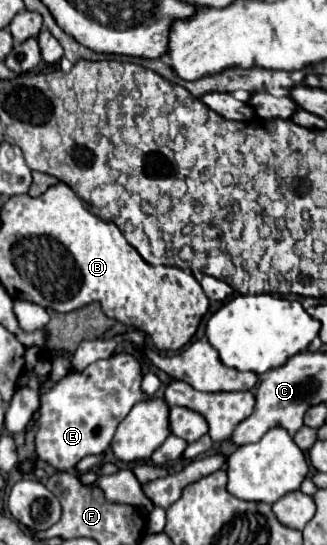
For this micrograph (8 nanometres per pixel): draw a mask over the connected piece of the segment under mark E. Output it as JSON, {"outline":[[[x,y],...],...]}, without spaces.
{"outline":[[[126,353],[114,355],[110,359],[100,359],[92,365],[88,365],[84,369],[84,373],[70,371],[58,383],[52,383],[48,379],[44,383],[44,387],[40,389],[40,425],[34,435],[34,451],[36,451],[38,459],[46,461],[48,465],[52,465],[58,471],[72,471],[76,467],[76,463],[80,459],[84,459],[86,455],[104,453],[110,447],[110,441],[112,441],[112,435],[114,435],[118,423],[128,415],[132,405],[142,399],[148,399],[140,391],[140,381],[142,381],[140,361],[134,355],[126,355]]]}

